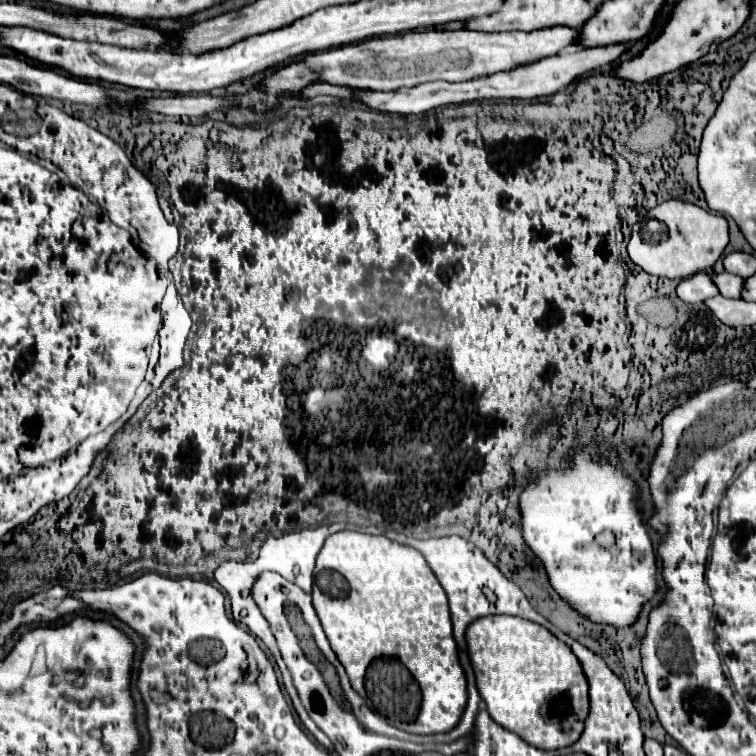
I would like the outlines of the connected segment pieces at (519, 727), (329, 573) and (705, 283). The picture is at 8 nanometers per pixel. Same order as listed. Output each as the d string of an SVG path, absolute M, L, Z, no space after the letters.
M512 615L480 617L480 621L472 621L472 625L468 625L466 629L466 643L470 663L476 675L478 693L484 699L490 717L498 725L514 731L528 745L538 749L562 749L572 745L580 737L584 729L584 717L590 709L588 681L576 655L566 643L556 639L542 625Z
M338 531L326 539L318 553L312 603L334 653L350 677L352 687L360 697L368 699L372 707L388 719L388 723L418 735L446 733L456 727L468 699L466 677L452 637L446 593L420 551L390 541L384 535Z
M704 271L682 279L676 291L678 291L678 297L686 303L702 303L704 299L718 295L716 285L712 283L710 275L704 273Z

